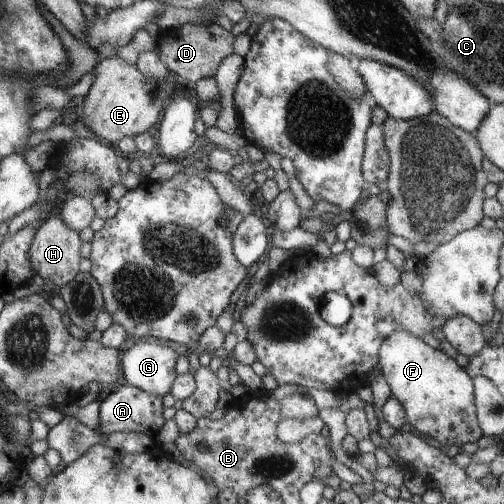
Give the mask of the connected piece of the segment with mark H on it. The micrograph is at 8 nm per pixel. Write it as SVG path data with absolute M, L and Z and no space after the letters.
M61 216L48 218L35 232L34 242L31 243L31 264L42 283L46 280L53 282L56 288L72 282L80 272L80 233L70 228Z

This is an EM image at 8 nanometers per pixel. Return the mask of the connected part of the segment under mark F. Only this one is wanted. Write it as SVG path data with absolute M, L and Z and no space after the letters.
M391 332L380 347L379 369L390 387L391 396L402 404L408 422L422 437L430 436L438 440L442 446L454 444L462 449L470 449L484 436L477 420L472 379L446 351L429 346L422 337L414 336L411 332Z

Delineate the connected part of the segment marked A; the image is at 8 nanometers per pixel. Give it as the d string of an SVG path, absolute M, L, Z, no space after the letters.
M121 385L120 388L110 391L107 397L100 401L99 425L94 432L102 432L102 434L117 432L144 433L150 438L156 439L166 423L163 415L163 397L148 394L148 392L144 392L140 388L134 388L134 386Z

